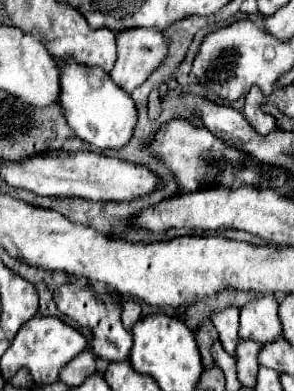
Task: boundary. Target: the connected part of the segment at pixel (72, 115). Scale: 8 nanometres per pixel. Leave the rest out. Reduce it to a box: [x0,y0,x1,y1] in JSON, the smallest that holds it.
[58,59,136,151]

